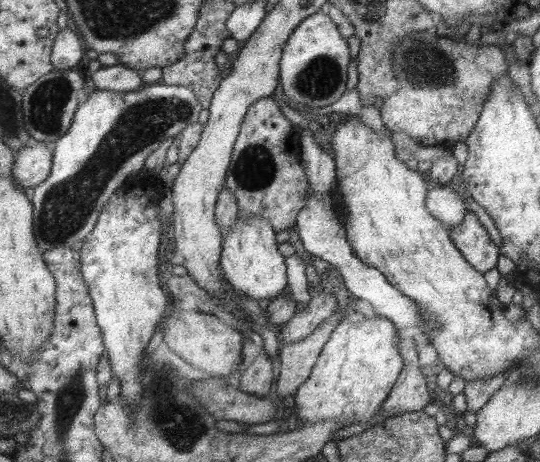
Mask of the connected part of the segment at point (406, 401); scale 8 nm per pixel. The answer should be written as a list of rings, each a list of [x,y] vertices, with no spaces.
[[[400,334],[398,351],[402,355],[402,372],[394,384],[393,390],[387,395],[386,402],[378,415],[390,417],[405,412],[421,411],[429,404],[429,392],[425,385],[425,374],[418,365],[415,346],[408,334]]]

